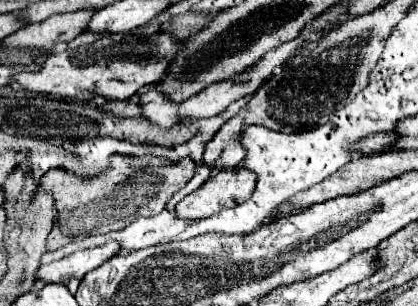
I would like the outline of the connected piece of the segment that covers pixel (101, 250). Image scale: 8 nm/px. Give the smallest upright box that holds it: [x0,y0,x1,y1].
[37,243,121,283]

